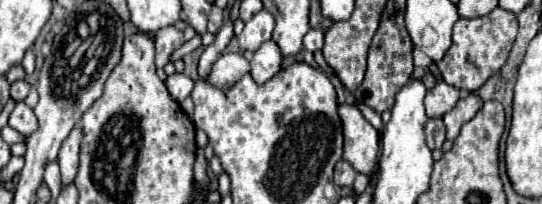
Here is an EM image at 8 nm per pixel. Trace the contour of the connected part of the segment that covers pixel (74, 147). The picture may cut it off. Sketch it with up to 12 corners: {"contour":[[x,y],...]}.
{"contour":[[75,127],[59,151],[61,183],[73,183],[79,167],[81,129]]}

